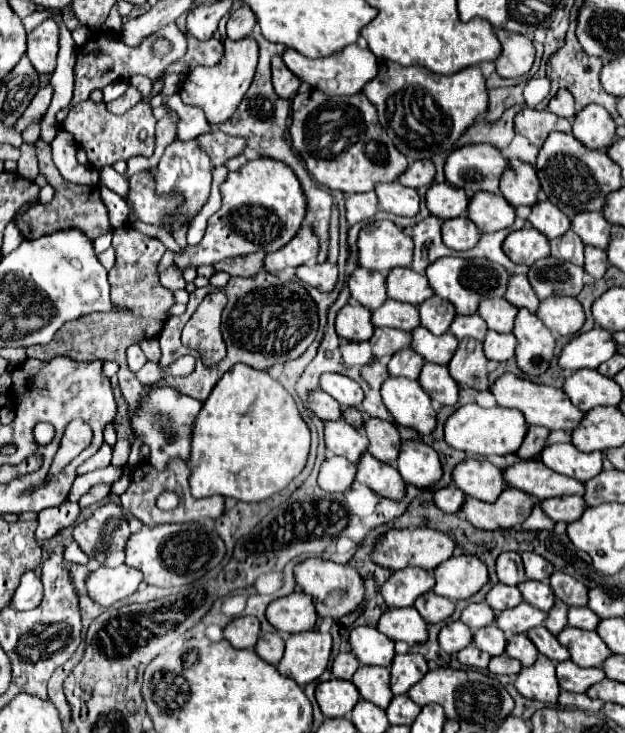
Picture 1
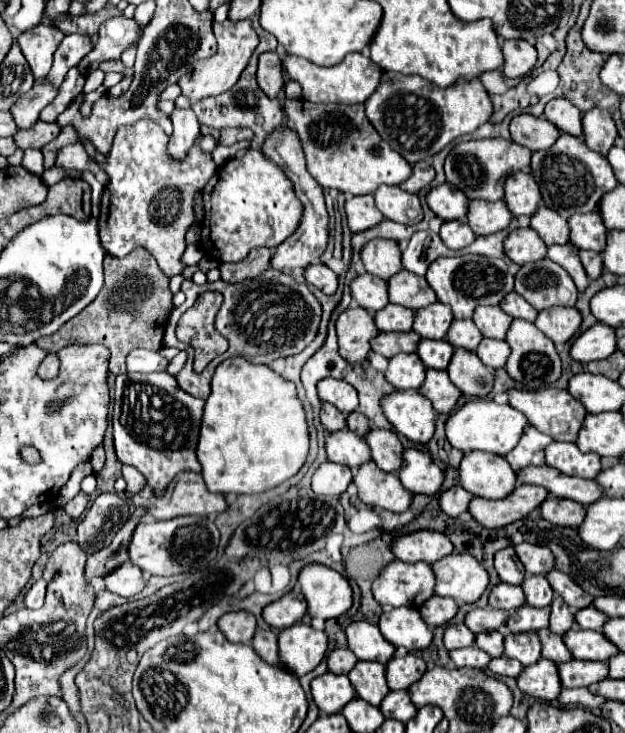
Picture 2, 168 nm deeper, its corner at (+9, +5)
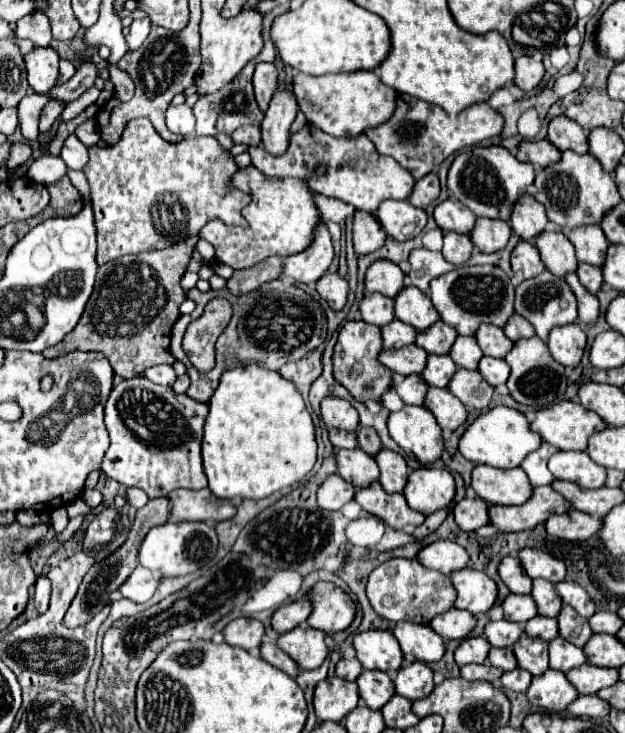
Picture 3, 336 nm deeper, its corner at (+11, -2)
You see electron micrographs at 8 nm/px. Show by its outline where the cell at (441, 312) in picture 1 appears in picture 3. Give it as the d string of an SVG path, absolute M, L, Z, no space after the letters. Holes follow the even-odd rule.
M438 320L438 324L432 324L432 328L426 328L424 332L416 334L416 344L422 346L428 354L448 354L456 336L458 334L452 326Z

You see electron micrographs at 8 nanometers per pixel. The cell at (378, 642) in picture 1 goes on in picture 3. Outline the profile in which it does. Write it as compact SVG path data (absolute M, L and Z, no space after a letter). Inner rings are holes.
M368 630L354 634L354 650L364 668L394 672L402 666L402 650L390 630Z

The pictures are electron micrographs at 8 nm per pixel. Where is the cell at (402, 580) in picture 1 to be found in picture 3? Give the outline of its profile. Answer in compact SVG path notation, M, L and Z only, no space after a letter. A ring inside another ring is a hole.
M392 558L380 564L370 574L366 592L368 592L368 600L372 608L382 618L390 622L408 620L416 624L428 624L436 614L442 614L448 608L452 608L452 602L456 598L456 592L448 576L420 566L418 560L404 560L404 558Z

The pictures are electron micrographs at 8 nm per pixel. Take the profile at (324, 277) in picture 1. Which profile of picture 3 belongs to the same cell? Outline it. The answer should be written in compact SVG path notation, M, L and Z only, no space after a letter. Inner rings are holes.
M324 274L316 282L316 292L330 304L332 310L342 310L348 296L348 282L338 274Z

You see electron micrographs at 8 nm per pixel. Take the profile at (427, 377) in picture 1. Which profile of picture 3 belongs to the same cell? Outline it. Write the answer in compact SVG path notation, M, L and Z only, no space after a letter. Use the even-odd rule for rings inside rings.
M428 388L424 406L434 414L436 422L446 430L456 430L468 416L464 404L446 388Z

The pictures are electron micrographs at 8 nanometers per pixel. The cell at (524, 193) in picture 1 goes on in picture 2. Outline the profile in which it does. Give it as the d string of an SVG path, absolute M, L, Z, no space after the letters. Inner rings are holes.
M516 173L514 177L510 177L510 181L506 181L504 201L508 203L508 209L514 217L532 217L540 207L540 199L540 189L528 173Z

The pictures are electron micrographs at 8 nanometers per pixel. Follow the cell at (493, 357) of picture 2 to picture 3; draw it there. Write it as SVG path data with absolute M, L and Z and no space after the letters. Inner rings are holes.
M482 356L478 370L480 370L482 378L484 378L490 386L498 386L498 384L506 382L506 380L508 380L508 374L510 374L508 364L506 364L502 358L496 360L496 358L492 358L492 356Z

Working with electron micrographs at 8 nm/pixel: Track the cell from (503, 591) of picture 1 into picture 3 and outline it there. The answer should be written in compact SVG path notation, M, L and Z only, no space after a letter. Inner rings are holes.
M508 594L506 600L502 602L502 610L504 618L510 622L528 622L538 614L532 596L520 596L520 594Z

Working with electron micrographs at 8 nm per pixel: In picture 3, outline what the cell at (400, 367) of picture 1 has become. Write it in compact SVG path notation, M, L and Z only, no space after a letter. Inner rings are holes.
M412 374L412 376L404 376L402 380L398 380L394 384L394 390L406 404L420 406L428 392L428 384L424 384L424 378L420 374Z

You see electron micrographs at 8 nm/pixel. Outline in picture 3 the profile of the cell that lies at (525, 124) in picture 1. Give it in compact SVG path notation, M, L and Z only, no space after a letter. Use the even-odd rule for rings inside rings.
M544 138L544 140L522 140L518 146L516 158L520 158L520 162L530 162L534 166L546 168L560 158L560 150L548 138Z

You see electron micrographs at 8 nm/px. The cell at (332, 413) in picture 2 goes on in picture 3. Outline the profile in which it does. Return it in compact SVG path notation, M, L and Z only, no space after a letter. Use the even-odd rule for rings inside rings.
M328 428L328 434L330 434L330 442L334 448L358 448L356 432L344 432L344 430L336 430L336 428Z

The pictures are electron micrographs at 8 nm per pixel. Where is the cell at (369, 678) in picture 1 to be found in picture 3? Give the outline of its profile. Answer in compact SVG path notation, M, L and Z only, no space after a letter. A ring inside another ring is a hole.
M364 670L358 676L356 684L360 690L360 698L372 710L380 710L396 694L394 684L388 678L388 674L380 670Z

